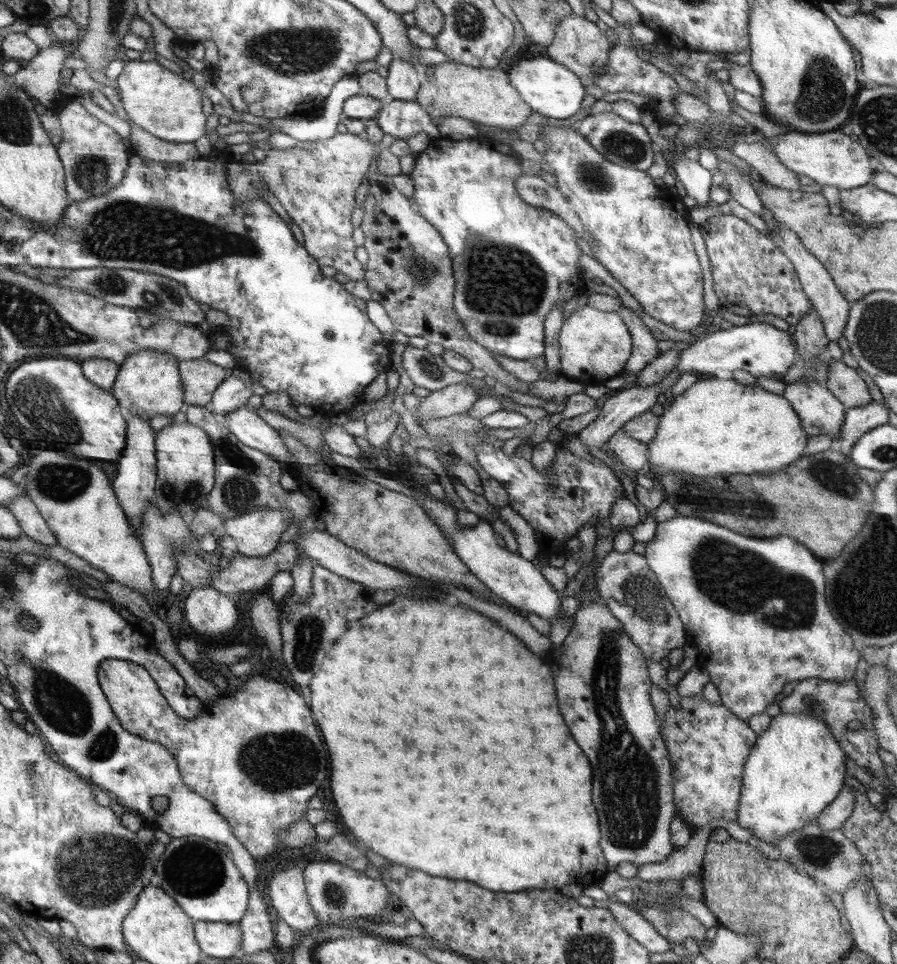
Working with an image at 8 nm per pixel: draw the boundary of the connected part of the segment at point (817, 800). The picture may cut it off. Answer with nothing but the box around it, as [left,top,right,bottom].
[739,714,849,846]

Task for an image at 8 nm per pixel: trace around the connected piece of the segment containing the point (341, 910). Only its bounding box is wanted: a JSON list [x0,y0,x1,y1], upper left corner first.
[304,860,390,928]

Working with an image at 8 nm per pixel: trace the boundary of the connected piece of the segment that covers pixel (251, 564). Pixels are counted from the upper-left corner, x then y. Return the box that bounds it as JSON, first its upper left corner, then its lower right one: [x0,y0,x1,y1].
[210,541,298,596]

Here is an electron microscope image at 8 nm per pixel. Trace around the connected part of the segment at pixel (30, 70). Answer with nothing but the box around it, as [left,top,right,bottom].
[12,42,68,108]

